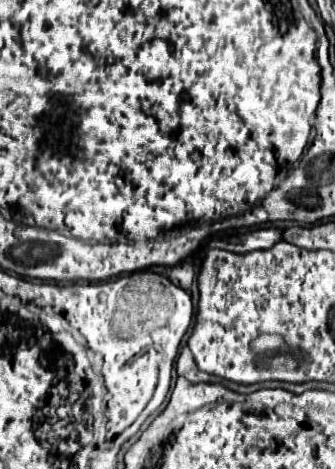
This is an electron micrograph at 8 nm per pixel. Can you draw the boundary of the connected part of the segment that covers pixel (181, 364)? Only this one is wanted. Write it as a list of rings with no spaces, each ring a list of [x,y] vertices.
[[[187,346],[181,350],[175,368],[177,368],[177,374],[183,376],[183,378],[187,378],[189,382],[217,382],[217,384],[221,384],[221,378],[211,376],[211,374],[207,374],[207,372],[201,372],[201,370],[195,366],[193,354],[191,354],[191,350],[189,350]]]

